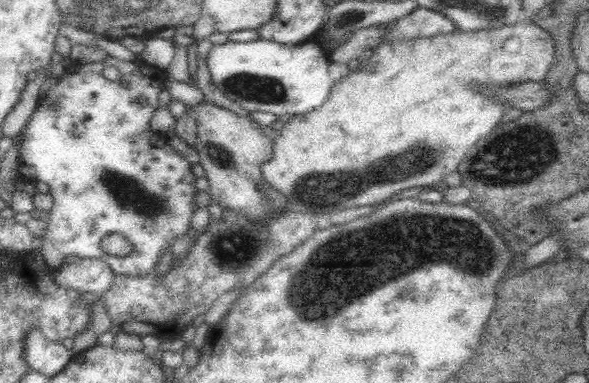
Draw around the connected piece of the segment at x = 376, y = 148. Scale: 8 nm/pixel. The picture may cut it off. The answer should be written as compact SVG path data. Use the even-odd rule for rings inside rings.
M521 18L518 23L504 23L504 27L484 27L480 31L460 31L456 29L452 33L436 36L421 36L414 40L393 40L382 42L374 51L367 52L363 58L351 64L348 77L336 82L325 103L322 103L316 111L299 114L283 123L283 127L276 133L273 140L272 157L263 165L264 180L270 186L276 188L282 195L287 195L288 207L294 211L302 213L333 213L350 207L360 207L361 205L375 205L393 199L395 194L403 189L416 187L428 188L440 183L442 179L455 171L458 171L459 163L463 161L470 147L474 147L476 142L486 137L494 127L500 124L504 111L510 110L504 100L500 100L499 95L491 95L492 90L503 90L504 86L520 86L522 83L542 82L552 69L554 63L554 40L550 33L538 25L535 21ZM362 60L368 65L356 71L360 67L358 62Z

